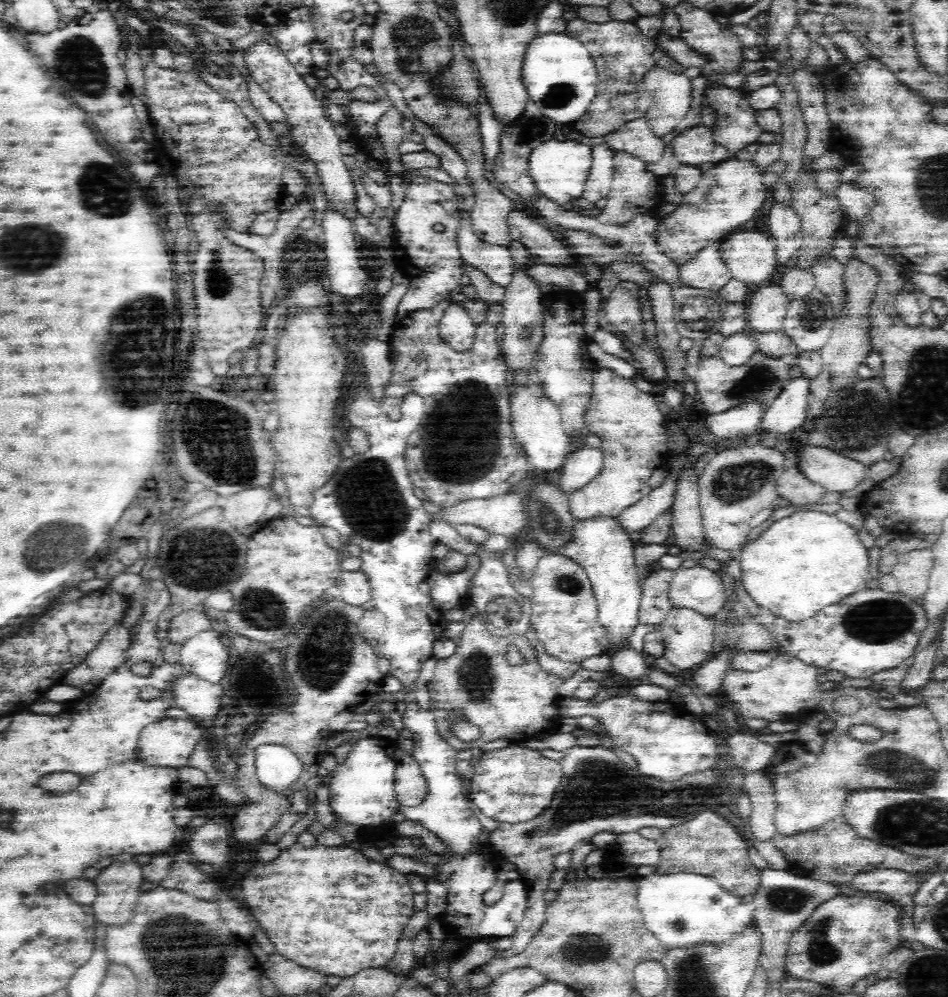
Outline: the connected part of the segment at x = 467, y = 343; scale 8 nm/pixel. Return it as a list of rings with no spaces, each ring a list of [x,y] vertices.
[[[452,300],[448,312],[440,324],[440,336],[448,342],[456,352],[466,354],[474,346],[476,330],[478,330],[476,312],[464,308],[460,302]]]

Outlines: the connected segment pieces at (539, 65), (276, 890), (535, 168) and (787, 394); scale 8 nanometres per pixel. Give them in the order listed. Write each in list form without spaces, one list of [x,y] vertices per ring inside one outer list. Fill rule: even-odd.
[[[568,32],[542,34],[530,42],[524,60],[524,84],[530,100],[538,106],[538,110],[554,122],[566,124],[576,122],[584,116],[584,112],[592,106],[598,94],[598,68],[590,58],[590,52],[582,46],[578,38]]]
[[[296,840],[292,846],[280,850],[276,860],[258,860],[244,876],[246,912],[262,926],[276,954],[298,966],[322,972],[324,976],[340,976],[342,980],[368,968],[386,968],[394,960],[404,928],[414,914],[414,896],[402,872],[368,860],[360,850],[350,848],[350,844],[346,848],[326,844],[304,848]]]
[[[550,140],[550,142],[542,142],[540,146],[536,146],[532,150],[530,156],[530,164],[528,164],[528,174],[534,180],[538,192],[546,198],[550,198],[552,202],[558,202],[560,206],[568,204],[568,202],[578,202],[586,190],[586,182],[590,178],[590,170],[592,170],[592,150],[590,150],[590,142],[586,140]]]
[[[794,376],[790,384],[786,384],[784,392],[774,400],[770,408],[766,408],[762,422],[758,424],[758,432],[762,436],[768,434],[792,434],[808,420],[810,410],[810,382],[804,376]]]

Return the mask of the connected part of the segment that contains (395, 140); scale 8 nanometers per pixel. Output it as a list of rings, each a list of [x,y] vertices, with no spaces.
[[[392,106],[378,122],[376,122],[376,132],[378,132],[378,138],[380,138],[380,142],[382,142],[382,148],[384,148],[384,154],[386,154],[386,158],[388,158],[388,164],[390,164],[390,172],[392,174],[396,174],[394,178],[392,178],[392,182],[390,182],[390,194],[392,194],[392,202],[390,202],[390,206],[392,206],[392,210],[394,212],[398,212],[400,210],[400,206],[402,206],[402,202],[404,202],[404,184],[406,184],[406,180],[402,180],[400,178],[400,174],[404,172],[404,166],[402,166],[402,162],[400,162],[400,144],[404,142],[404,138],[406,138],[406,134],[404,134],[404,130],[402,130],[402,114]]]

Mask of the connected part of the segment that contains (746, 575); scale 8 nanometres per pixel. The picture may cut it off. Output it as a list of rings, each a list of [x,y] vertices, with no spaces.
[[[804,510],[796,512],[788,518],[774,522],[760,538],[754,542],[750,540],[740,554],[740,570],[742,570],[742,584],[748,596],[764,610],[770,610],[776,618],[784,622],[806,622],[814,618],[820,610],[830,604],[842,602],[846,596],[866,590],[866,582],[874,576],[874,552],[870,552],[858,538],[858,532],[840,522],[836,514],[826,514],[818,510]]]

